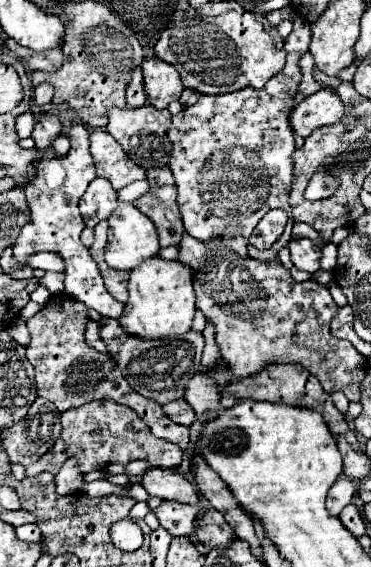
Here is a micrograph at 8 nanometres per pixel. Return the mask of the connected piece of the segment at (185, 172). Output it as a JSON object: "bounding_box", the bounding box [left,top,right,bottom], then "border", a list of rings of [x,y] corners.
{"bounding_box":[167,17,311,241],"border":[[[295,17],[293,19],[293,31],[291,35],[285,39],[285,51],[287,51],[287,65],[281,73],[277,73],[275,77],[271,77],[267,81],[267,85],[263,89],[251,89],[251,87],[245,87],[245,89],[239,89],[239,91],[233,91],[233,93],[223,93],[223,95],[201,95],[199,101],[191,107],[185,107],[181,113],[173,115],[173,123],[171,123],[171,129],[167,133],[167,137],[171,139],[173,143],[173,153],[171,153],[171,159],[169,159],[169,169],[173,171],[173,177],[175,177],[175,185],[177,185],[177,203],[179,203],[179,211],[181,211],[181,217],[183,217],[183,225],[185,225],[185,231],[195,237],[197,241],[209,241],[209,239],[215,239],[215,237],[251,237],[253,233],[253,227],[261,221],[261,217],[271,211],[271,209],[283,209],[283,211],[289,211],[289,189],[291,189],[291,177],[293,177],[293,151],[295,151],[295,143],[293,143],[293,129],[289,125],[289,115],[291,115],[291,109],[293,109],[293,101],[291,101],[291,95],[295,95],[297,91],[297,85],[301,81],[301,71],[299,71],[299,57],[309,49],[309,43],[311,43],[311,27],[305,19],[301,17]]]}

